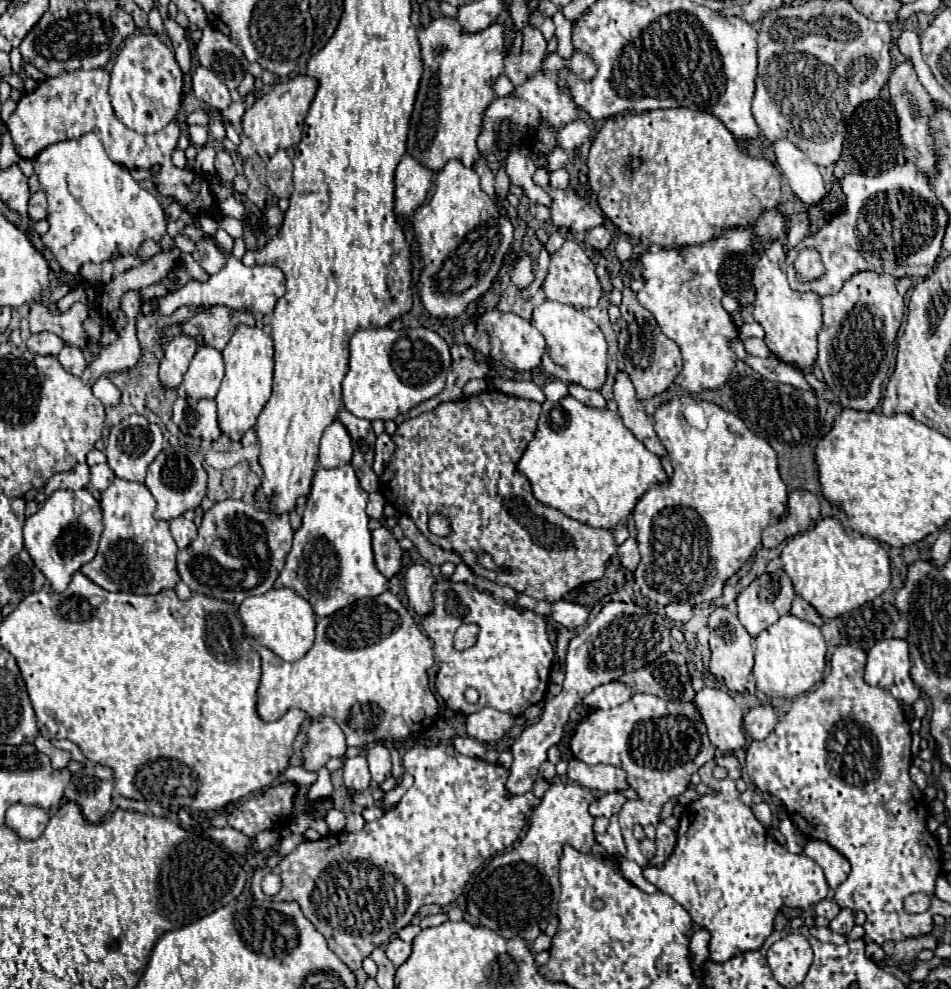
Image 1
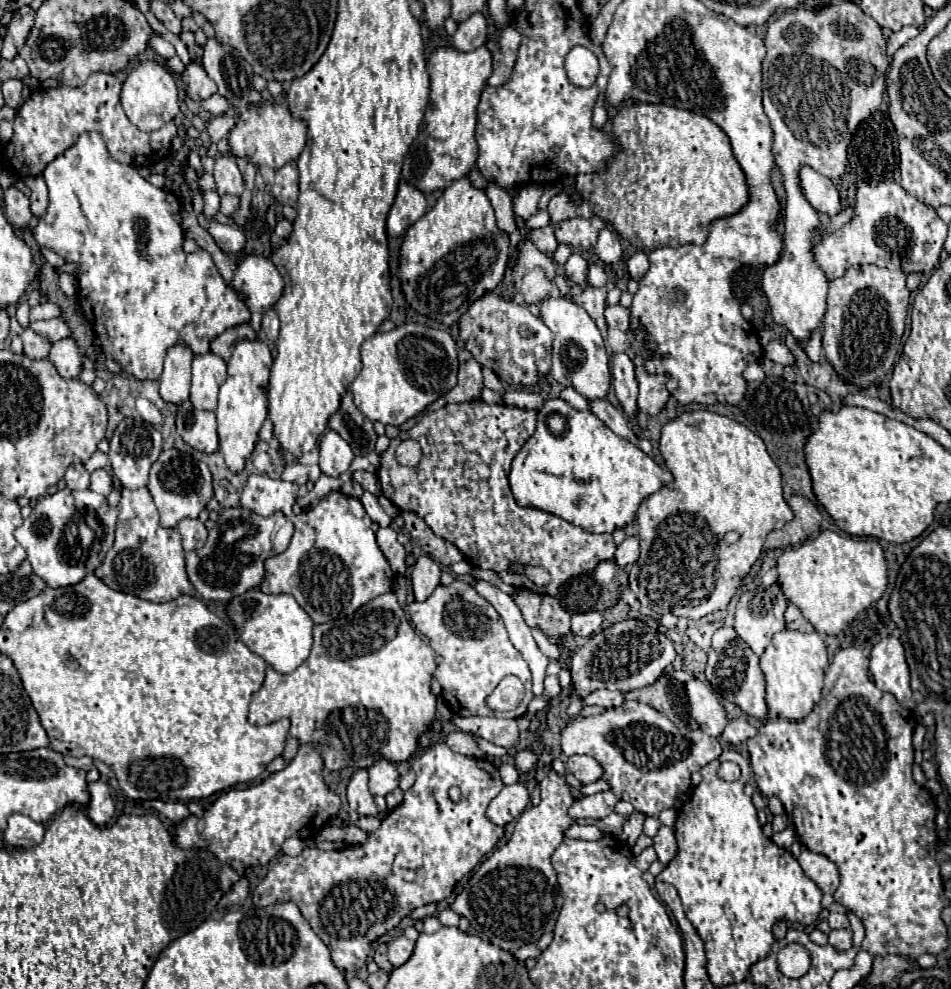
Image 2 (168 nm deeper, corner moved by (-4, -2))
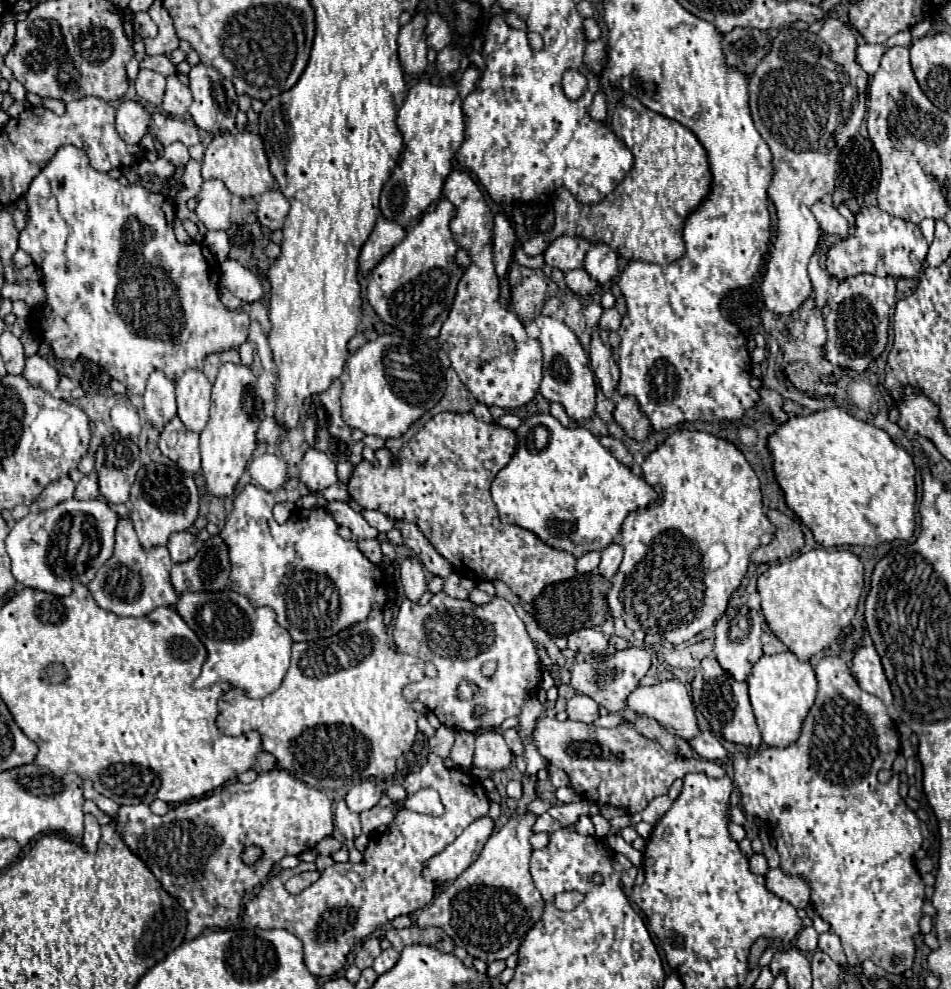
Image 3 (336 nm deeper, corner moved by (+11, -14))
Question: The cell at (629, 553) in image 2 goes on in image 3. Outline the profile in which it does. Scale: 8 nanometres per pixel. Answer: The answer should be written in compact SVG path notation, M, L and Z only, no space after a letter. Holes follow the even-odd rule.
M611 544L607 546L603 552L601 552L601 562L597 566L599 574L605 576L605 578L611 578L619 566L621 566L621 560L623 560L623 548L619 544Z

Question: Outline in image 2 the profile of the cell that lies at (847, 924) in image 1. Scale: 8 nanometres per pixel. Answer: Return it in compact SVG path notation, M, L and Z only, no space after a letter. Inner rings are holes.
M850 928L832 930L828 936L830 936L830 946L834 946L836 950L848 950L852 946L852 930Z

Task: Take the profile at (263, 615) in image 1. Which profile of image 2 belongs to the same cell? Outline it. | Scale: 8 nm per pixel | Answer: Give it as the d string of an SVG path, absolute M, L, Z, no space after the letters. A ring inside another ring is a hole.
M250 590L244 596L230 600L230 618L238 626L240 640L258 656L262 656L274 670L282 674L294 672L310 654L312 628L310 616L296 604L292 594L268 596L260 590Z

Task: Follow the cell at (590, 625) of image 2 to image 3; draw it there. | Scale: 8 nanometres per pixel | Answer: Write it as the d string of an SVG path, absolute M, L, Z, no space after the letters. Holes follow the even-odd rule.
M595 628L579 630L567 636L567 640L569 640L569 648L577 654L605 654L607 650L607 638Z

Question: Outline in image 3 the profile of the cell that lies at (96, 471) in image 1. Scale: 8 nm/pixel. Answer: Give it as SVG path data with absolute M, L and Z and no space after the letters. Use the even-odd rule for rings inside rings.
M91 472L91 474L83 476L81 482L77 484L75 498L77 498L77 500L95 500L97 496L99 496L99 488L97 488L97 474Z

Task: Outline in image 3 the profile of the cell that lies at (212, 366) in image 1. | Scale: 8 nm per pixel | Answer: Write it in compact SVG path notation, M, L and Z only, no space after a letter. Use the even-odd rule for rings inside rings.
M187 370L177 382L177 416L191 432L201 432L209 420L211 382L201 370Z

